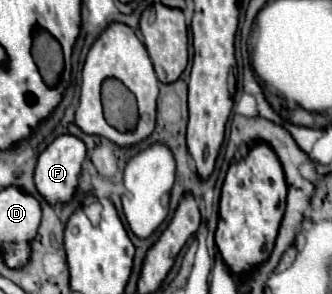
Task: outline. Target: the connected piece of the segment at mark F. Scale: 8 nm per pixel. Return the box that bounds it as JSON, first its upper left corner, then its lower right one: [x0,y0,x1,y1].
[34,134,86,202]

